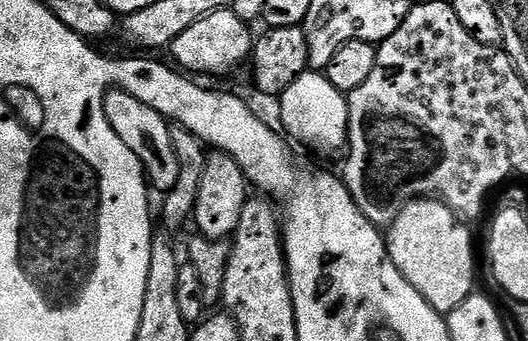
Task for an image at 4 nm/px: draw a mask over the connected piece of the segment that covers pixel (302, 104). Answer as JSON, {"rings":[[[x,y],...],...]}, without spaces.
{"rings":[[[322,71],[303,72],[301,78],[297,78],[297,82],[293,82],[293,86],[286,88],[282,96],[278,97],[277,104],[279,120],[284,128],[282,131],[296,145],[304,144],[315,152],[342,153],[346,149],[349,122],[347,96],[339,92],[337,86],[333,86],[333,82],[329,82]]]}

